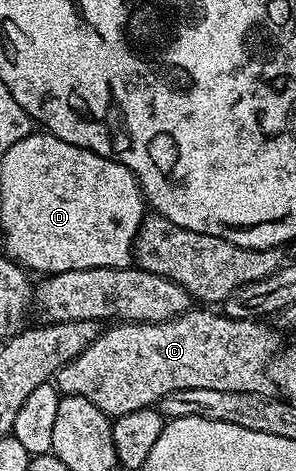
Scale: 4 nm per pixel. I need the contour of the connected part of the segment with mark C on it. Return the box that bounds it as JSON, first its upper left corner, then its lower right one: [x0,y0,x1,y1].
[56,310,279,418]

